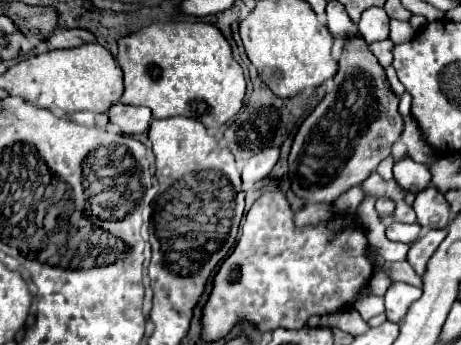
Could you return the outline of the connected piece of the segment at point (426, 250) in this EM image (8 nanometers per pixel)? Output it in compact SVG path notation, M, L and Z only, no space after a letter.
M434 229L434 231L426 231L424 237L420 241L416 241L410 247L410 265L414 267L414 271L422 277L426 271L426 261L432 257L432 253L436 251L436 247L444 241L444 229Z

